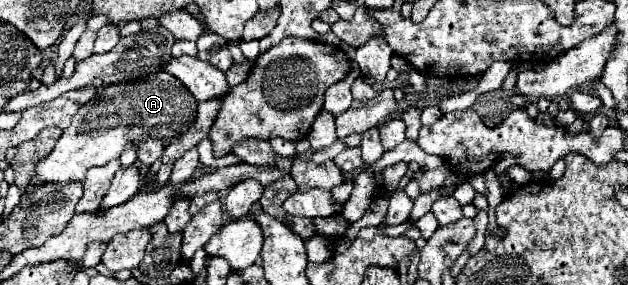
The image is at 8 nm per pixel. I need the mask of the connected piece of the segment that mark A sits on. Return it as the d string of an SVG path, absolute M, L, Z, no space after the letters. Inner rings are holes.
M167 72L151 74L135 82L111 84L73 116L67 130L63 130L53 152L45 156L37 166L27 186L27 194L39 184L71 184L83 182L89 168L103 166L107 160L119 158L127 142L139 144L145 138L159 138L165 146L179 138L195 122L197 100L191 92Z

